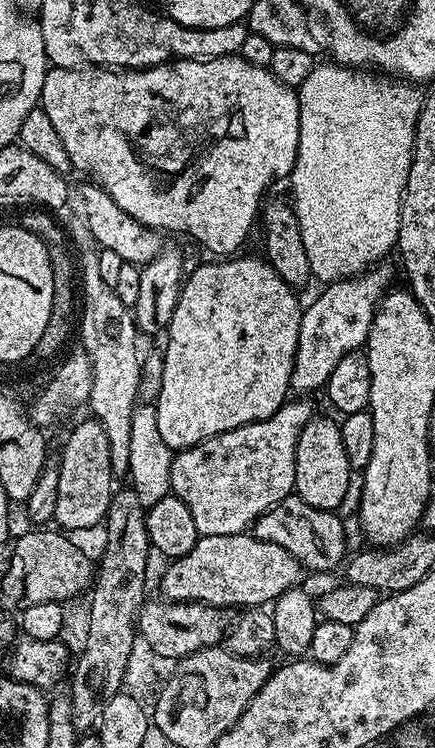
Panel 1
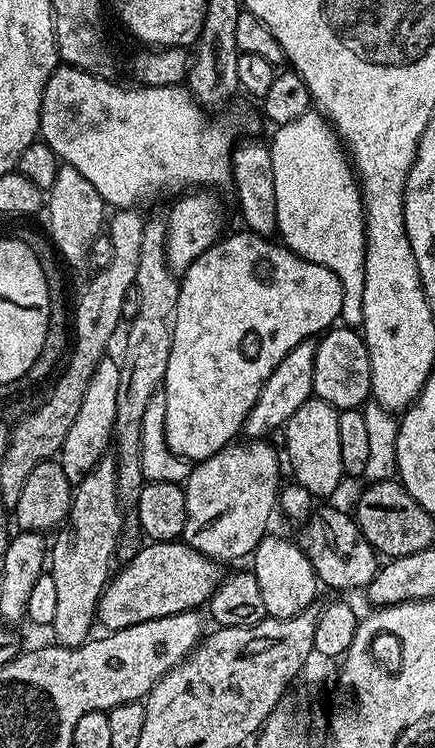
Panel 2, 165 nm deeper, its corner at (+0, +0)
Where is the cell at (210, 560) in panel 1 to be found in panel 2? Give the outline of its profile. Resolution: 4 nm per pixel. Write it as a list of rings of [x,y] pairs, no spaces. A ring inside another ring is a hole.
[[[162,540],[145,545],[104,587],[100,605],[96,608],[99,627],[104,627],[104,630],[129,628],[138,622],[150,622],[154,618],[166,618],[170,614],[203,609],[220,585],[221,565],[208,556],[203,556],[189,544]]]

